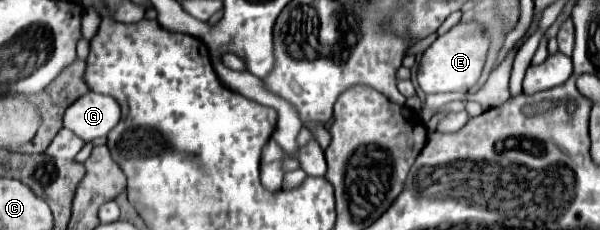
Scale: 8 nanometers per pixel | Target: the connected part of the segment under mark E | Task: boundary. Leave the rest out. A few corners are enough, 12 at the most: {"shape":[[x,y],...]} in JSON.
{"shape":[[473,21],[429,45],[417,67],[423,93],[467,93],[489,39]]}

